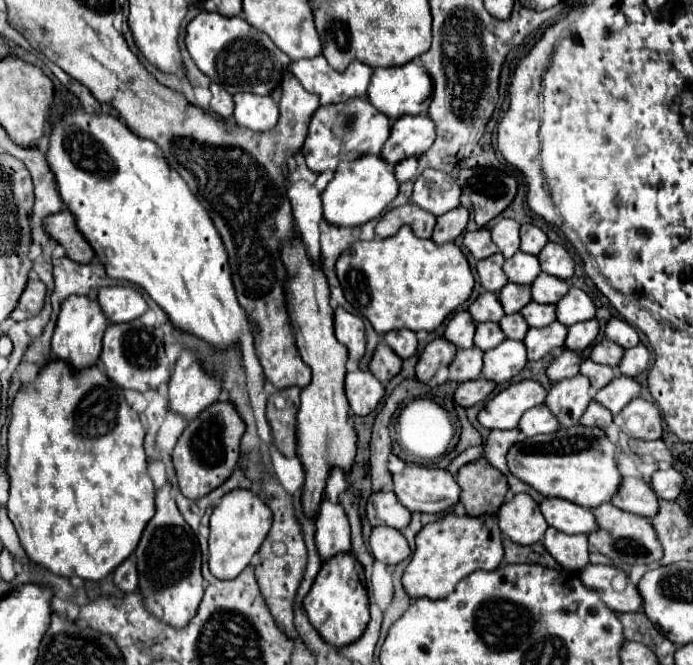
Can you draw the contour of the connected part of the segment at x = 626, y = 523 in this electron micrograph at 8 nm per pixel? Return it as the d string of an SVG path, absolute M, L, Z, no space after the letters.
M603 504L595 508L595 518L599 524L597 532L589 534L589 544L601 552L603 556L611 558L615 564L653 564L659 562L663 556L663 546L659 546L659 538L651 526L651 520L623 512L613 504Z

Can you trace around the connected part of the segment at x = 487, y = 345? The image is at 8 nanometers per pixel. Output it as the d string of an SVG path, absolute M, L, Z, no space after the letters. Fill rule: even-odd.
M483 322L477 324L477 332L475 332L475 346L479 346L481 350L491 350L495 346L499 346L507 336L503 334L503 330L499 330L497 322Z

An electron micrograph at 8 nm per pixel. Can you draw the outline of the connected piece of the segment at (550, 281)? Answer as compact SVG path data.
M541 272L531 284L531 294L535 302L555 304L559 302L559 298L563 298L563 292L567 292L569 288L569 282L563 282L561 278L551 278L551 274Z

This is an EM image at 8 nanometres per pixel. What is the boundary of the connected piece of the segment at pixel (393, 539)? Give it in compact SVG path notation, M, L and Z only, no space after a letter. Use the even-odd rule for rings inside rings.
M373 528L369 546L375 560L385 564L399 564L411 554L409 542L405 540L403 532L395 528Z

